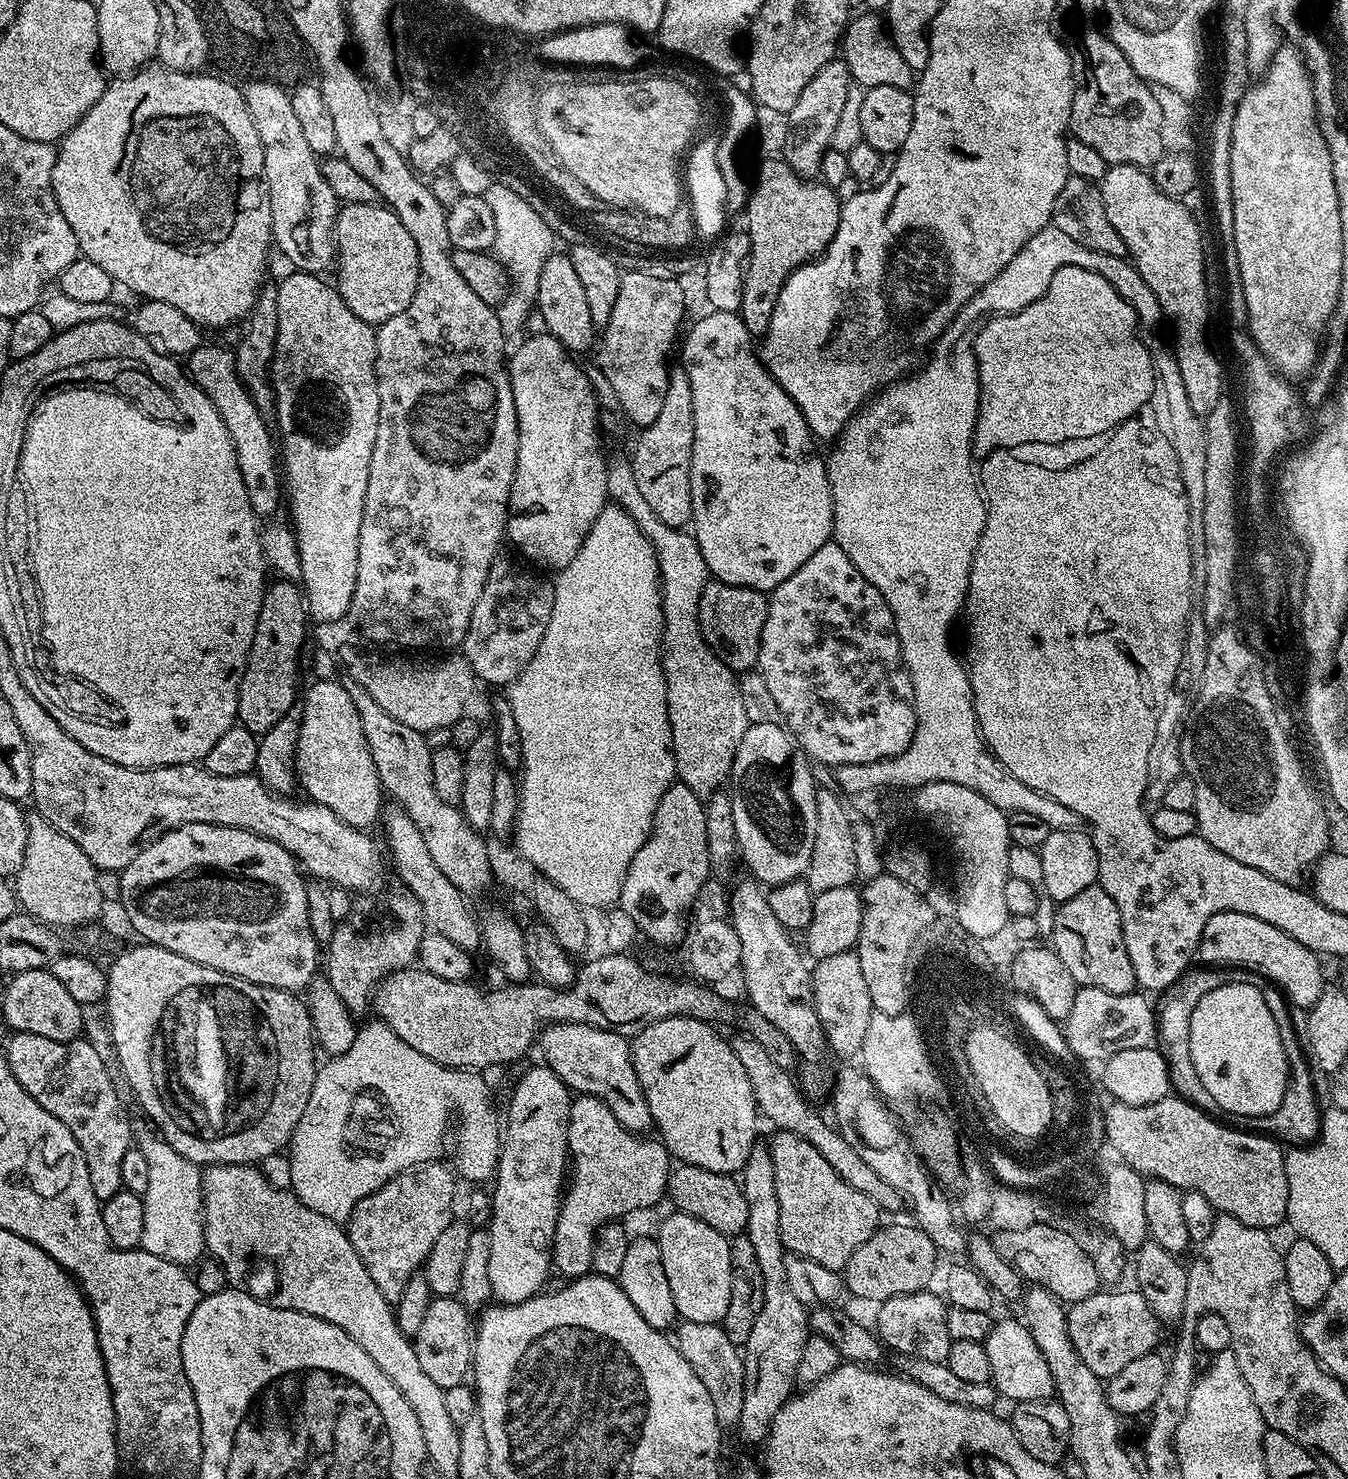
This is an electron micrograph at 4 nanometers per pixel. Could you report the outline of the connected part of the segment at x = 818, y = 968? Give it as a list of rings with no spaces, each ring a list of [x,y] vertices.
[[[855,951],[815,961],[812,968],[812,1002],[824,1027],[827,1047],[832,1047],[840,1056],[852,1056],[857,1051],[856,1056],[869,1039],[867,1027],[870,1026],[874,1009],[870,990],[866,990],[866,977],[862,974],[862,965]]]

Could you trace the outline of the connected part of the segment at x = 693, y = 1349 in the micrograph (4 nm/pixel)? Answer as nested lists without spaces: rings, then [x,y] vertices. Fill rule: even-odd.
[[[685,1320],[675,1332],[674,1343],[679,1348],[682,1358],[686,1358],[690,1366],[694,1366],[694,1374],[698,1374],[702,1386],[706,1386],[706,1394],[710,1394],[710,1402],[714,1402],[714,1414],[721,1429],[735,1429],[742,1418],[744,1393],[744,1357],[741,1349],[734,1342],[730,1342],[730,1338],[726,1338],[720,1324]]]

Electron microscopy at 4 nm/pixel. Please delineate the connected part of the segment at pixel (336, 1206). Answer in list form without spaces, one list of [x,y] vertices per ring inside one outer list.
[[[382,1022],[375,1023],[376,1024],[361,1023],[356,1030],[354,1046],[350,1046],[350,1050],[346,1050],[346,1054],[338,1054],[337,1056],[325,1059],[323,1063],[317,1067],[314,1086],[308,1089],[306,1110],[300,1112],[298,1126],[292,1129],[290,1147],[286,1152],[288,1161],[290,1162],[291,1191],[295,1192],[296,1197],[298,1197],[303,1204],[310,1206],[310,1210],[314,1210],[318,1214],[322,1214],[326,1218],[337,1222],[347,1221],[348,1216],[354,1210],[354,1206],[358,1201],[377,1192],[387,1180],[392,1180],[402,1172],[419,1168],[422,1164],[433,1163],[433,1161],[437,1159],[436,1140],[444,1140],[447,1138],[448,1123],[452,1120],[452,1112],[460,1119],[460,1137],[456,1140],[455,1171],[459,1173],[463,1179],[465,1176],[468,1180],[491,1181],[493,1177],[495,1177],[496,1167],[500,1161],[502,1120],[499,1115],[496,1117],[496,1108],[492,1105],[492,1092],[488,1089],[487,1082],[480,1077],[483,1075],[476,1070],[443,1068],[438,1062],[426,1058],[426,1054],[418,1054],[418,1050],[414,1050],[414,1046],[406,1046],[406,1042],[402,1042],[402,1038],[398,1038],[398,1034],[394,1034],[394,1030],[390,1030],[390,1026],[386,1026]]]

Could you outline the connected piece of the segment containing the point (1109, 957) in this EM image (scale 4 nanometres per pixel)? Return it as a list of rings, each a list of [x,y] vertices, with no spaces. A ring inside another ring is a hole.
[[[1099,883],[1082,890],[1082,894],[1074,894],[1074,898],[1070,898],[1065,904],[1057,907],[1050,935],[1050,947],[1058,954],[1058,958],[1062,958],[1066,970],[1070,970],[1077,985],[1110,990],[1110,994],[1137,991],[1134,966],[1130,966],[1130,954],[1126,954],[1126,942],[1122,938],[1122,918],[1118,914],[1118,906],[1114,906],[1114,898],[1110,898],[1110,894],[1106,894],[1106,890],[1100,887]]]

